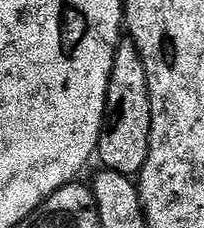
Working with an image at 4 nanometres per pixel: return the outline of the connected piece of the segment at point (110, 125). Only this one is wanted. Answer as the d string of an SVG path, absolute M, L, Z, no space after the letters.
M130 38L120 39L110 74L109 88L105 92L105 123L97 141L97 160L108 172L135 178L145 166L145 158L149 154L151 99L143 59Z

